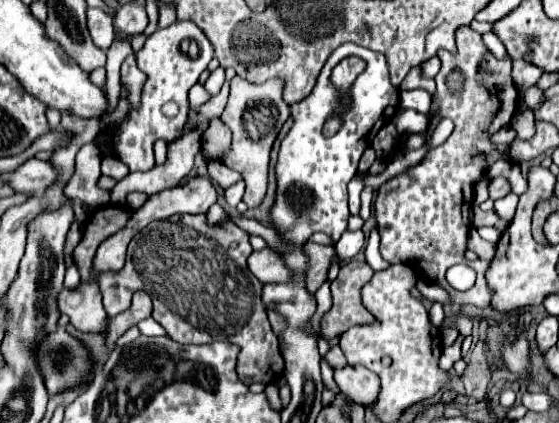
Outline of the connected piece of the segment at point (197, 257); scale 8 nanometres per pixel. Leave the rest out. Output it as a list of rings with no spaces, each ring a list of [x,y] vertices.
[[[172,215],[164,221],[154,221],[130,241],[126,265],[116,273],[104,273],[98,277],[104,309],[108,317],[116,317],[130,307],[132,293],[136,289],[144,289],[154,303],[152,317],[166,329],[168,337],[184,345],[202,345],[212,341],[236,343],[242,347],[236,369],[240,381],[244,385],[276,383],[276,379],[280,379],[284,373],[284,359],[278,351],[278,339],[270,327],[266,307],[260,299],[262,283],[246,267],[250,253],[252,247],[248,243],[248,233],[230,221],[222,223],[220,227],[208,227],[204,215]]]

